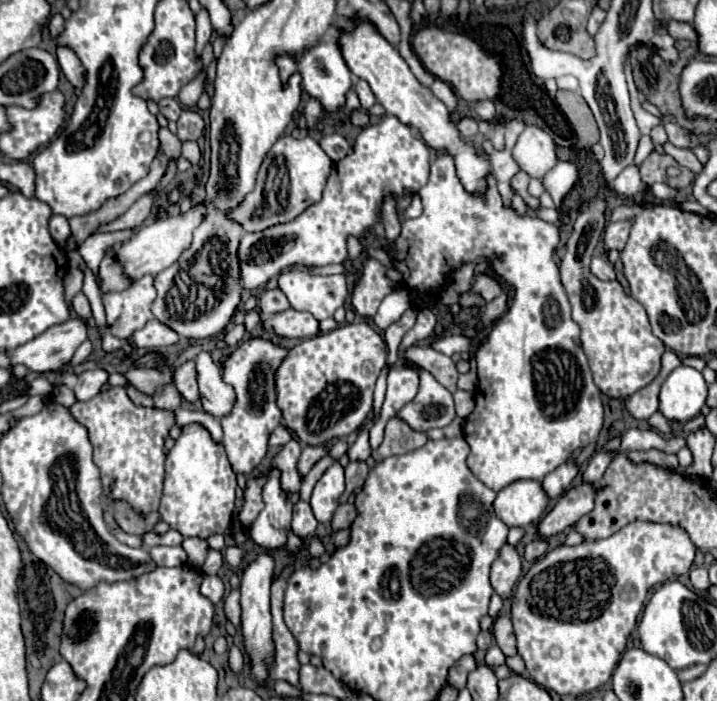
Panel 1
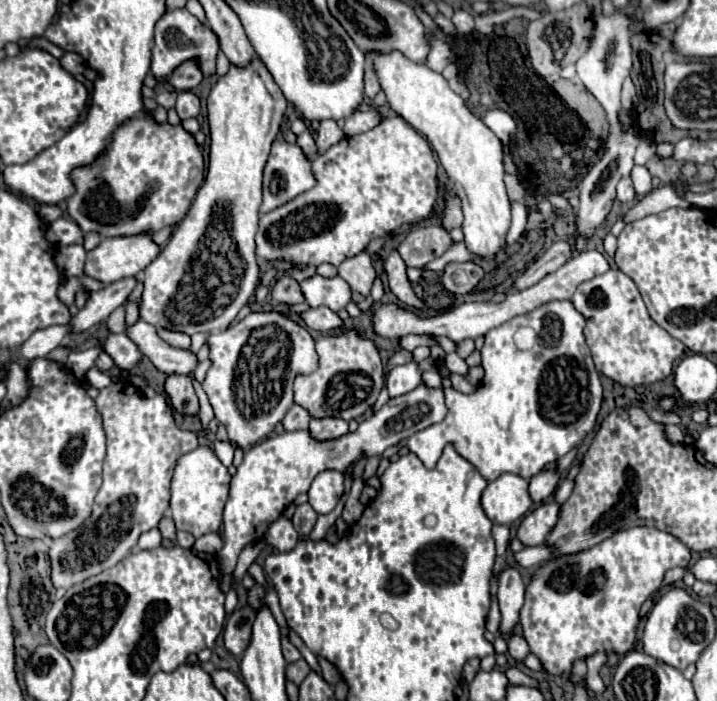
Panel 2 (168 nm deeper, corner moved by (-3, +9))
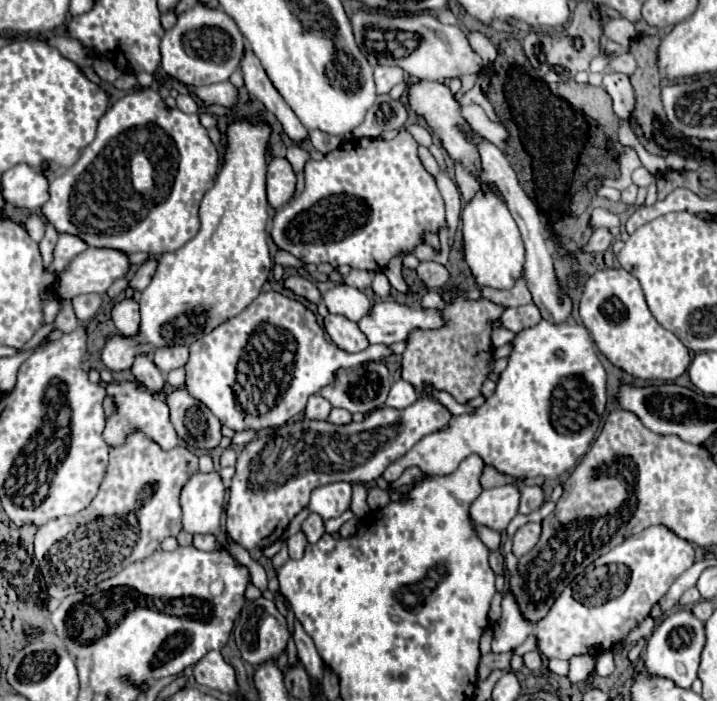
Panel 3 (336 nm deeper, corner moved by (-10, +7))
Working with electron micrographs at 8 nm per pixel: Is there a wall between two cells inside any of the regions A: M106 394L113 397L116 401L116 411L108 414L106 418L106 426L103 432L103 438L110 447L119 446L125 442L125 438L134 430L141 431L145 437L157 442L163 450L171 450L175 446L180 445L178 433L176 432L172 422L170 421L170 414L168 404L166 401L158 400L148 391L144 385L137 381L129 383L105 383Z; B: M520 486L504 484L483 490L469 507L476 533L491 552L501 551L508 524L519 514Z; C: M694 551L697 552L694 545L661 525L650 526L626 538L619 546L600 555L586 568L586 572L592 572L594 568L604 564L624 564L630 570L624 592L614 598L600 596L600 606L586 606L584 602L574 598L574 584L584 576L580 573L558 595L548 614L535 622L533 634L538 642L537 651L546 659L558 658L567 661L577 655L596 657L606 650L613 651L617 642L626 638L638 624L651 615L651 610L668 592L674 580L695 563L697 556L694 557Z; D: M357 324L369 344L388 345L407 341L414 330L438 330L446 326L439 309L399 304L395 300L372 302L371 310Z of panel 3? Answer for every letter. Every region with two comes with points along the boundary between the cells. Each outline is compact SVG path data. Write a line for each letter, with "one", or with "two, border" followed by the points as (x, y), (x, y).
A: one
B: two, border (476, 526), (478, 524), (486, 525), (503, 534)
C: one
D: one

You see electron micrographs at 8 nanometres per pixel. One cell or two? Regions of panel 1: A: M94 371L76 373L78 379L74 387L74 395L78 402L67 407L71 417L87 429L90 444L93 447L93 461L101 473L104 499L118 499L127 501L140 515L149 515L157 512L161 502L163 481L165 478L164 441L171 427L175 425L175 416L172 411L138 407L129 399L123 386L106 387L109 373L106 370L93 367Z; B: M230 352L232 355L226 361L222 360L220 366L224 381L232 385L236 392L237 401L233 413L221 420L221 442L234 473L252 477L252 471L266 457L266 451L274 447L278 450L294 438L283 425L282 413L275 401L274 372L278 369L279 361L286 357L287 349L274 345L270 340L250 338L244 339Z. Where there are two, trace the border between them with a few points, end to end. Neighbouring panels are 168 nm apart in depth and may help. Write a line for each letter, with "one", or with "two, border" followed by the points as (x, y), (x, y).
A: two, border (105, 387), (87, 400), (78, 402)
B: two, border (282, 424), (280, 423), (268, 435), (267, 443), (271, 447)

